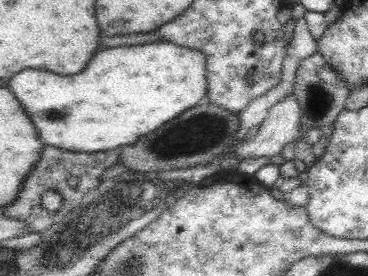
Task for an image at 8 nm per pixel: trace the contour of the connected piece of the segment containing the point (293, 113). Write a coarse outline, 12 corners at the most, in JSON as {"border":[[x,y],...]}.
{"border":[[294,93],[271,106],[256,135],[233,149],[239,161],[279,154],[294,142],[296,163],[317,155],[300,134]]}

